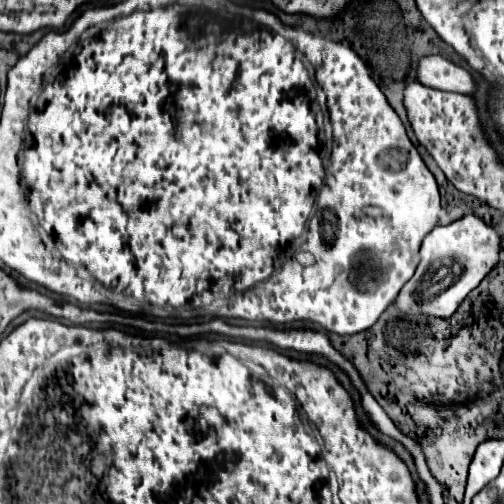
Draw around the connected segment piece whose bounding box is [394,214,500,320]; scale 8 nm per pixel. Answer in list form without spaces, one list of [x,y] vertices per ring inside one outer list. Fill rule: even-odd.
[[[474,214],[452,224],[434,228],[420,248],[420,264],[416,274],[404,284],[396,298],[396,308],[406,316],[434,316],[448,320],[464,298],[482,282],[482,278],[498,264],[500,236]]]

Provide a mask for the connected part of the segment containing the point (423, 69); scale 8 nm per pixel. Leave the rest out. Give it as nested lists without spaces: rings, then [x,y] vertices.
[[[422,56],[416,68],[416,80],[424,86],[446,92],[470,94],[474,90],[470,74],[464,68],[446,60],[444,56]]]

